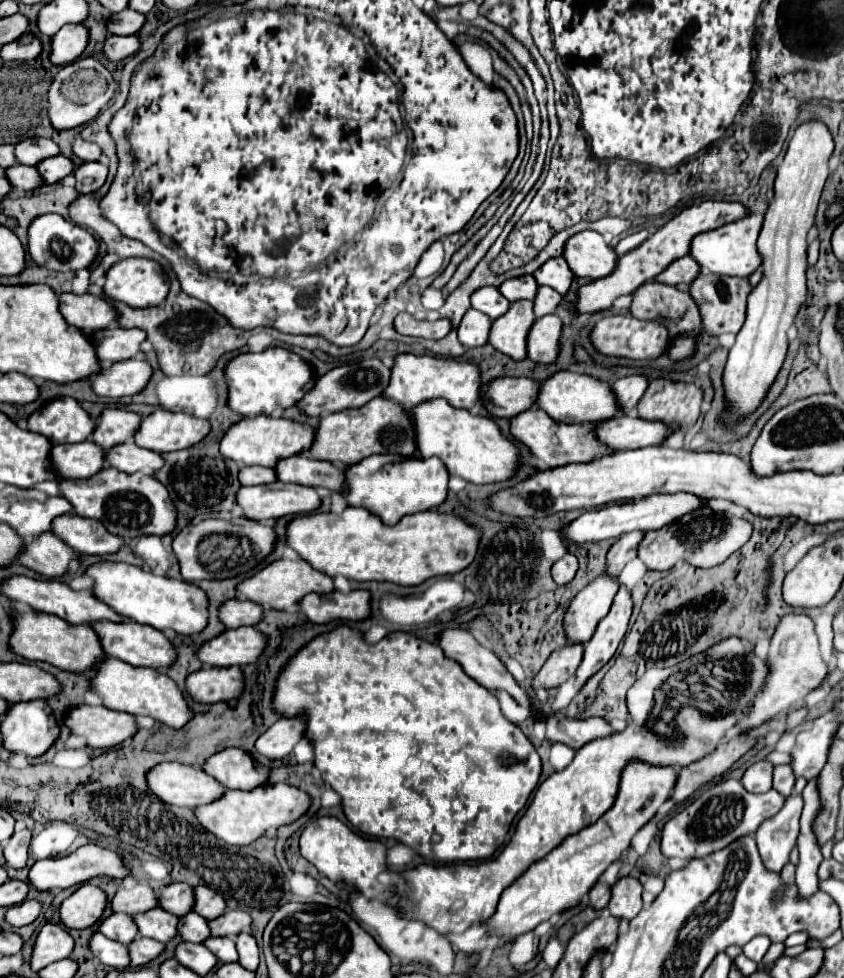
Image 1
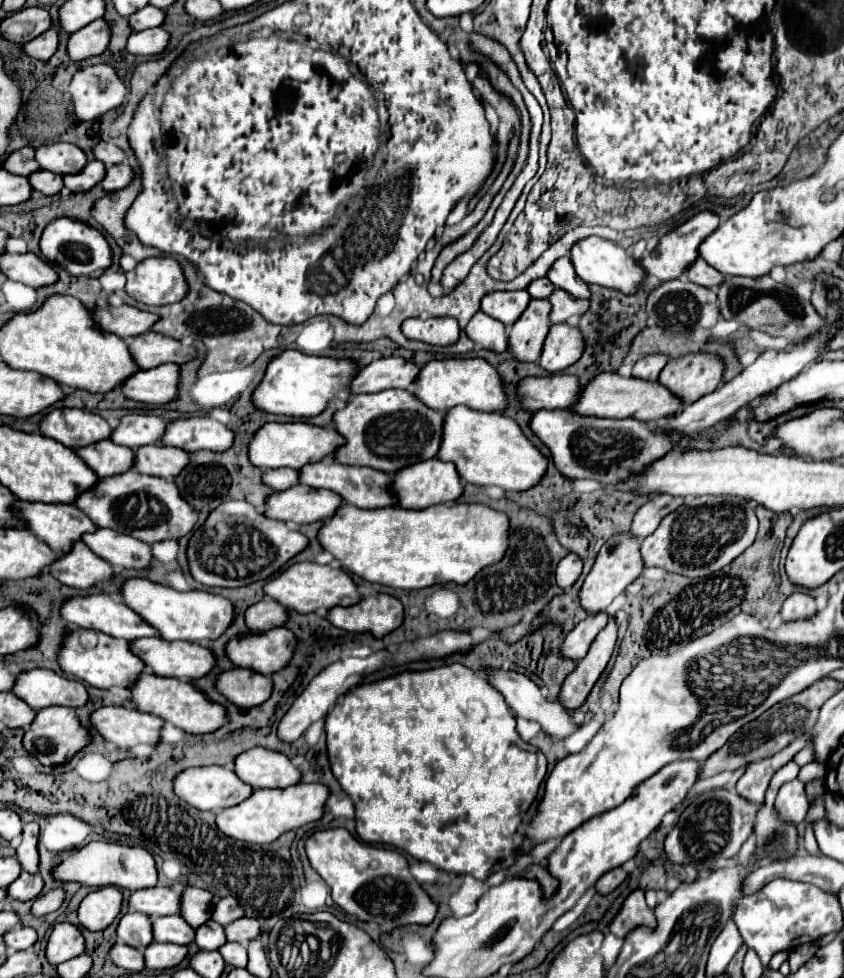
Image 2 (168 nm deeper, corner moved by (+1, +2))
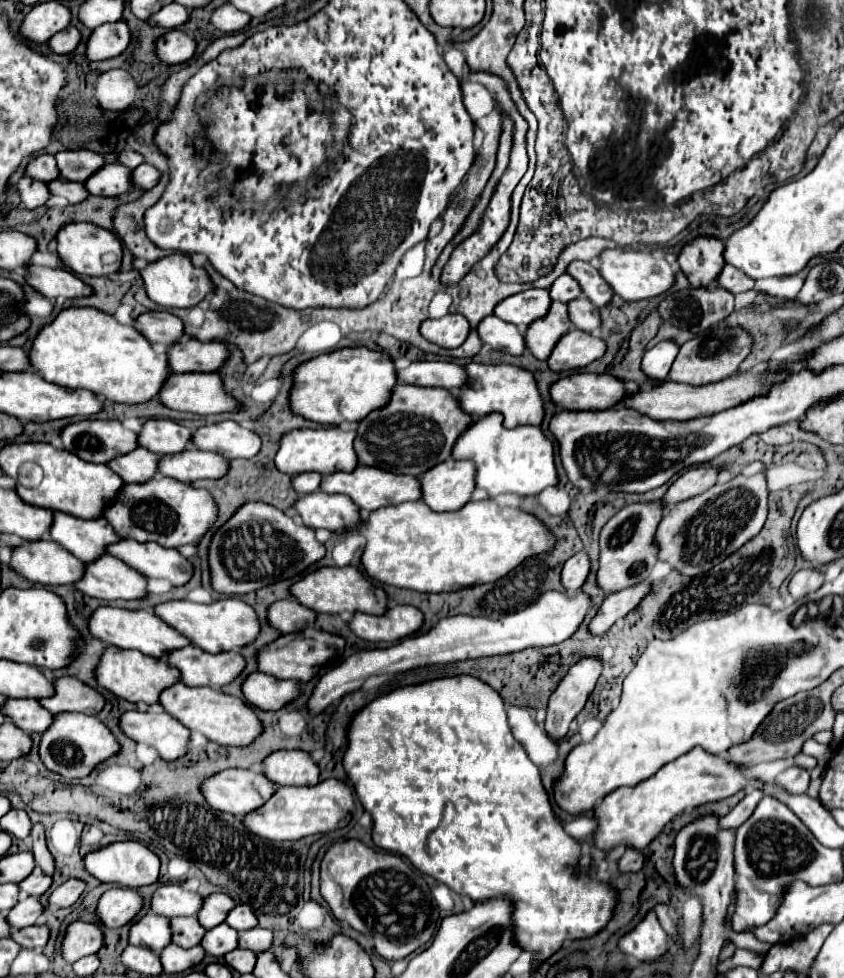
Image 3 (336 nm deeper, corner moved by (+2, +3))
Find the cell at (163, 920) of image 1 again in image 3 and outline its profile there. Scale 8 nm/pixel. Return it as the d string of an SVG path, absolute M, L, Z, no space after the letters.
M196 916L188 918L172 918L170 920L170 930L172 930L172 942L182 946L182 948L192 948L200 944L204 936L204 928L198 924Z

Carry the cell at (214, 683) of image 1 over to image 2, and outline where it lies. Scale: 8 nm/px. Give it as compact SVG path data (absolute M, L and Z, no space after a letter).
M231 669L217 677L217 689L237 707L257 707L269 699L273 691L273 681L253 669Z

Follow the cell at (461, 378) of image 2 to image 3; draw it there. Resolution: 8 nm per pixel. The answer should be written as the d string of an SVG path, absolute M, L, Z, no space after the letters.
M470 362L464 366L466 382L458 388L456 400L460 408L470 414L474 420L476 416L484 416L484 412L500 412L504 416L504 426L512 428L518 424L540 424L544 416L542 400L536 388L536 382L530 372L510 366L510 364L478 364Z

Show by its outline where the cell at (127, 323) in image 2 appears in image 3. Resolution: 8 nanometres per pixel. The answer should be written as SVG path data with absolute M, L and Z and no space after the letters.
M144 312L136 318L136 328L150 344L170 346L184 336L184 324L170 312Z

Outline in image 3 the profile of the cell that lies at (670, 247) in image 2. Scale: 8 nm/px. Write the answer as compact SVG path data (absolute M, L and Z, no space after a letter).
M696 236L680 248L676 262L692 286L708 286L724 266L722 240L714 236Z

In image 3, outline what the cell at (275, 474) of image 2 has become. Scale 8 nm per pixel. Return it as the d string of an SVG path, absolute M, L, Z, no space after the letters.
M300 472L300 474L292 476L292 488L302 496L304 492L318 490L320 480L322 480L322 474L318 474L318 472Z

